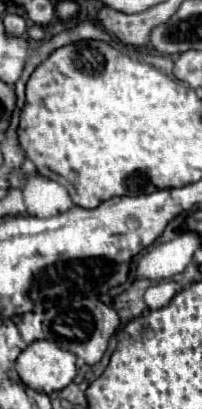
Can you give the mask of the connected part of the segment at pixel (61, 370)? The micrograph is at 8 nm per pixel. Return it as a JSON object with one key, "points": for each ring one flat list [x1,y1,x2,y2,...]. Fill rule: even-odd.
{"points":[[32,342,16,360,20,380,38,392,64,390,76,378,76,356,54,346,54,342]]}

